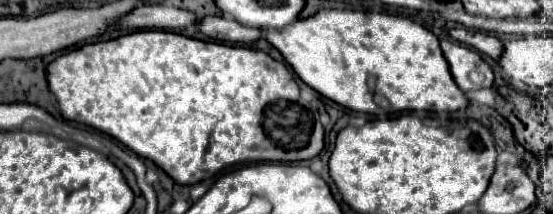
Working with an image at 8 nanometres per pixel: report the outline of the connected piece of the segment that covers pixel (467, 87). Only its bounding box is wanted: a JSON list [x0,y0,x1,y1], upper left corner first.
[441,40,493,92]

